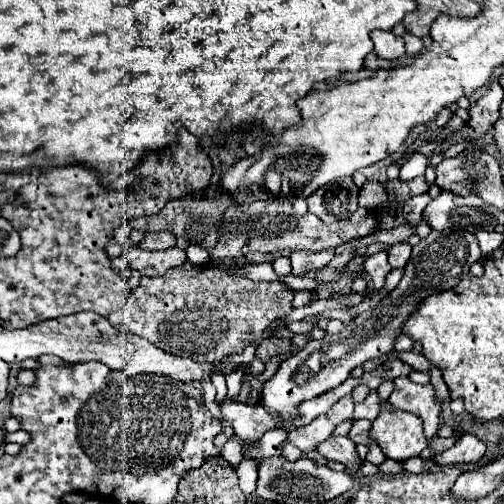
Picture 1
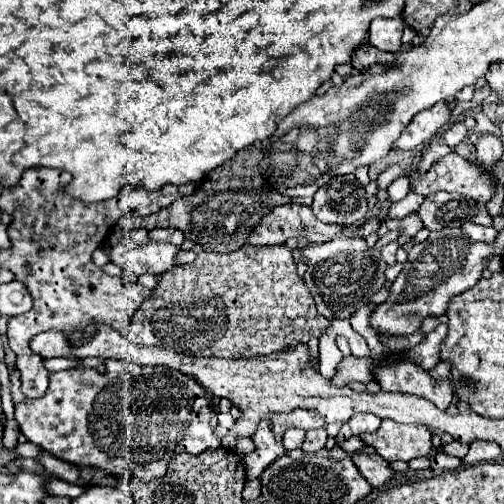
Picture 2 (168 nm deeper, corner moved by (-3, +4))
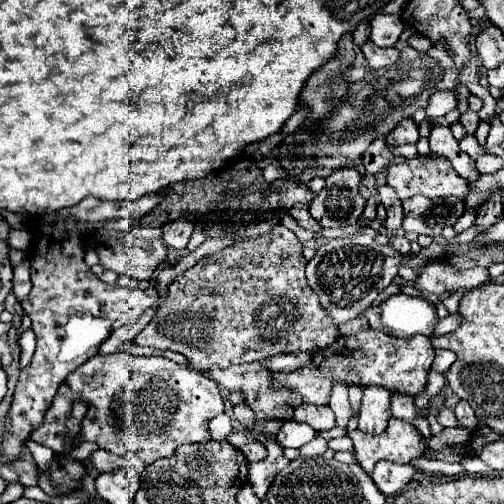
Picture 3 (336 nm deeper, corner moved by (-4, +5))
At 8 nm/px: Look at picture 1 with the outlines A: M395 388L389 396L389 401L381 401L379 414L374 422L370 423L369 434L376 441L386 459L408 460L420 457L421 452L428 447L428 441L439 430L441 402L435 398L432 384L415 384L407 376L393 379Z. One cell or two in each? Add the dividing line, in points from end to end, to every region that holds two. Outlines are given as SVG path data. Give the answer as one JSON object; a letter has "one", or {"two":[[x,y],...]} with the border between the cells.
{"A":{"two":[[389,400],[396,407],[415,413],[422,420],[422,431],[429,440]]}}

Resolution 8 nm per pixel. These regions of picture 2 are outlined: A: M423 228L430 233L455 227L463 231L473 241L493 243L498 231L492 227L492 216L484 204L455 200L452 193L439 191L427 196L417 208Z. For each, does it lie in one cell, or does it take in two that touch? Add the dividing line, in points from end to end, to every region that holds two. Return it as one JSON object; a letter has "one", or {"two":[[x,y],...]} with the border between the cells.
{"A":{"two":[[491,226],[465,222],[460,228]]}}

